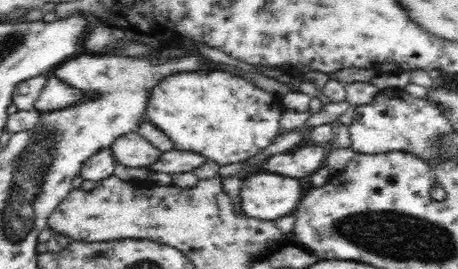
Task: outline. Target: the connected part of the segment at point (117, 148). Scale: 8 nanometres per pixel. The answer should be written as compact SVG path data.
M137 131L120 136L110 146L110 149L118 164L123 164L129 168L150 168L163 154Z

